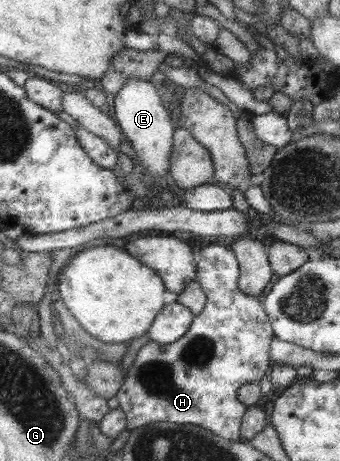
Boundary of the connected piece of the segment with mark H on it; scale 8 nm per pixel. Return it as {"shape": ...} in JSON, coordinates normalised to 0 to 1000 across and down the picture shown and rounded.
{"shape":[[[621,529],[585,542],[579,612],[603,636],[597,668],[565,690],[553,718],[503,746],[435,742],[421,748],[347,842],[344,881],[371,902],[368,937],[441,918],[568,920],[629,939],[653,954],[709,959],[709,913],[721,881],[697,861],[712,833],[759,826],[797,796],[794,742],[806,725],[762,644],[726,640],[700,623],[697,557],[668,531]]]}

